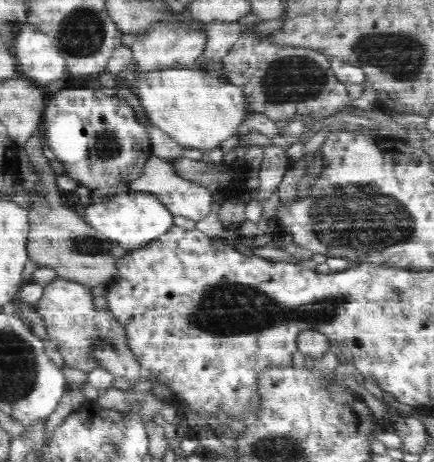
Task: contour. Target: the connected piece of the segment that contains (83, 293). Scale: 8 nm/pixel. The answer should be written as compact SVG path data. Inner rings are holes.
M58 276L44 286L43 296L35 309L42 316L48 340L57 346L68 367L87 373L95 368L105 369L115 377L122 376L129 380L131 385L145 374L127 345L125 327L111 311L95 307L87 286Z

